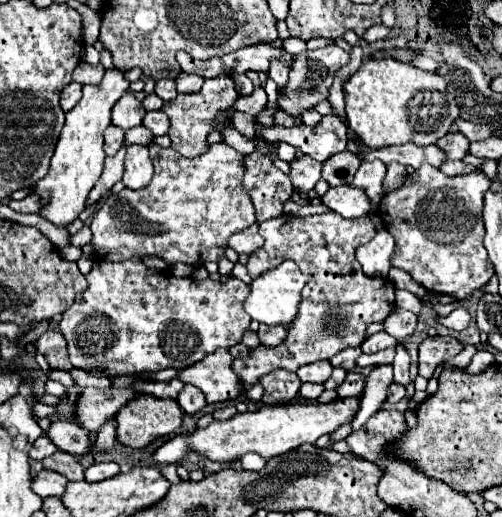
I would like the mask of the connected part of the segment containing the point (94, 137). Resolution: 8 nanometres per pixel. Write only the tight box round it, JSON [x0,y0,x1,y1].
[35,69,129,227]

